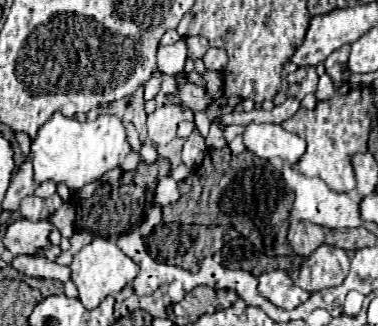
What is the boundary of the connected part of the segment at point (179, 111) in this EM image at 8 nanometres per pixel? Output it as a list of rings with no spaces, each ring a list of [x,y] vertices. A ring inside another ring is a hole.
[[[165,103],[163,107],[157,107],[153,113],[147,115],[149,139],[157,145],[167,145],[169,141],[175,139],[177,125],[183,119],[191,119],[191,115],[193,115],[191,111],[175,103]]]

